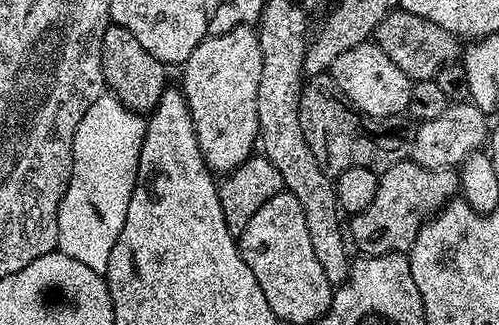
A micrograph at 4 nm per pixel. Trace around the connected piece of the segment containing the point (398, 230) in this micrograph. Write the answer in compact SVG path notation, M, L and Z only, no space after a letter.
M396 161L379 175L377 193L369 201L369 209L350 216L351 235L359 243L372 243L379 249L382 243L391 243L390 250L395 253L407 253L411 250L411 240L424 222L423 211L430 212L438 208L448 197L460 190L460 180L454 170L431 171L417 165L414 161Z

